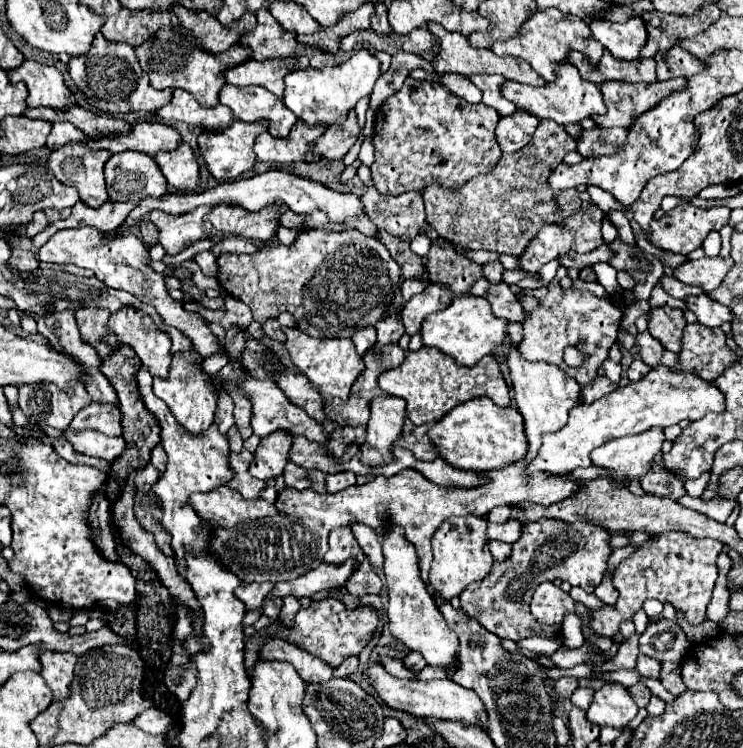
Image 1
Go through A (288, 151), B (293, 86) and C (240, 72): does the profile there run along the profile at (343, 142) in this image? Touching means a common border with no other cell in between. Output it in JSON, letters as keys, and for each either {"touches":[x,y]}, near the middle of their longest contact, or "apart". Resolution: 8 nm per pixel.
{"A":{"touches":[314,143]},"B":{"touches":[343,122]},"C":"apart"}

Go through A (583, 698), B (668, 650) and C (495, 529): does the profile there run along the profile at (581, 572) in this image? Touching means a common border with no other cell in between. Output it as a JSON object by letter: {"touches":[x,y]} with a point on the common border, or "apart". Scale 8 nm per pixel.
{"A":"apart","B":"apart","C":{"touches":[521,527]}}

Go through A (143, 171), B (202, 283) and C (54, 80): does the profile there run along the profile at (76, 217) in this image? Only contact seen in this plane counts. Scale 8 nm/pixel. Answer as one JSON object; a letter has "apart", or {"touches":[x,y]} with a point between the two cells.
{"A":{"touches":[122,201]},"B":"apart","C":"apart"}

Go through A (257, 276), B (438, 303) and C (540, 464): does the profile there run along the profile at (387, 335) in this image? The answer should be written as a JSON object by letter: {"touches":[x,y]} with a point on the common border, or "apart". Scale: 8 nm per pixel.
{"A":{"touches":[381,320]},"B":{"touches":[401,323]},"C":"apart"}

